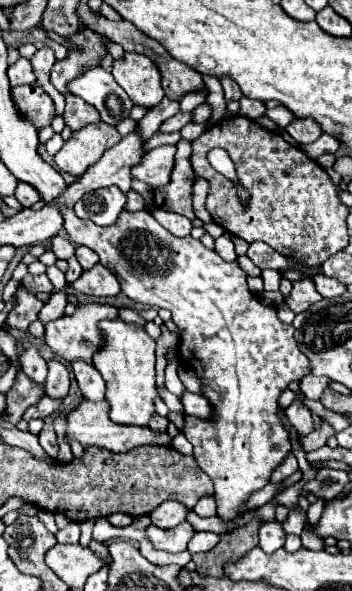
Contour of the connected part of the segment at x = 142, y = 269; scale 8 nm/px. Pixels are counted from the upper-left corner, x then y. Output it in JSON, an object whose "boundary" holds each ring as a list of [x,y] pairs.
{"boundary":[[[61,206],[59,210],[63,216],[63,228],[67,230],[71,242],[95,250],[99,254],[99,262],[117,276],[121,290],[131,300],[171,310],[173,322],[181,332],[177,356],[201,378],[201,396],[209,400],[213,410],[209,418],[185,416],[181,432],[193,444],[193,456],[199,468],[215,484],[217,516],[225,522],[237,522],[249,510],[245,508],[249,496],[269,484],[271,472],[291,452],[289,426],[279,418],[279,396],[291,382],[299,382],[303,376],[311,374],[311,362],[297,348],[293,326],[283,324],[277,318],[275,306],[263,304],[261,298],[247,288],[247,274],[237,262],[225,262],[215,250],[205,248],[191,236],[171,236],[171,232],[157,224],[147,210],[123,210],[117,222],[105,228],[93,224],[91,220],[77,218],[67,206]]]}

